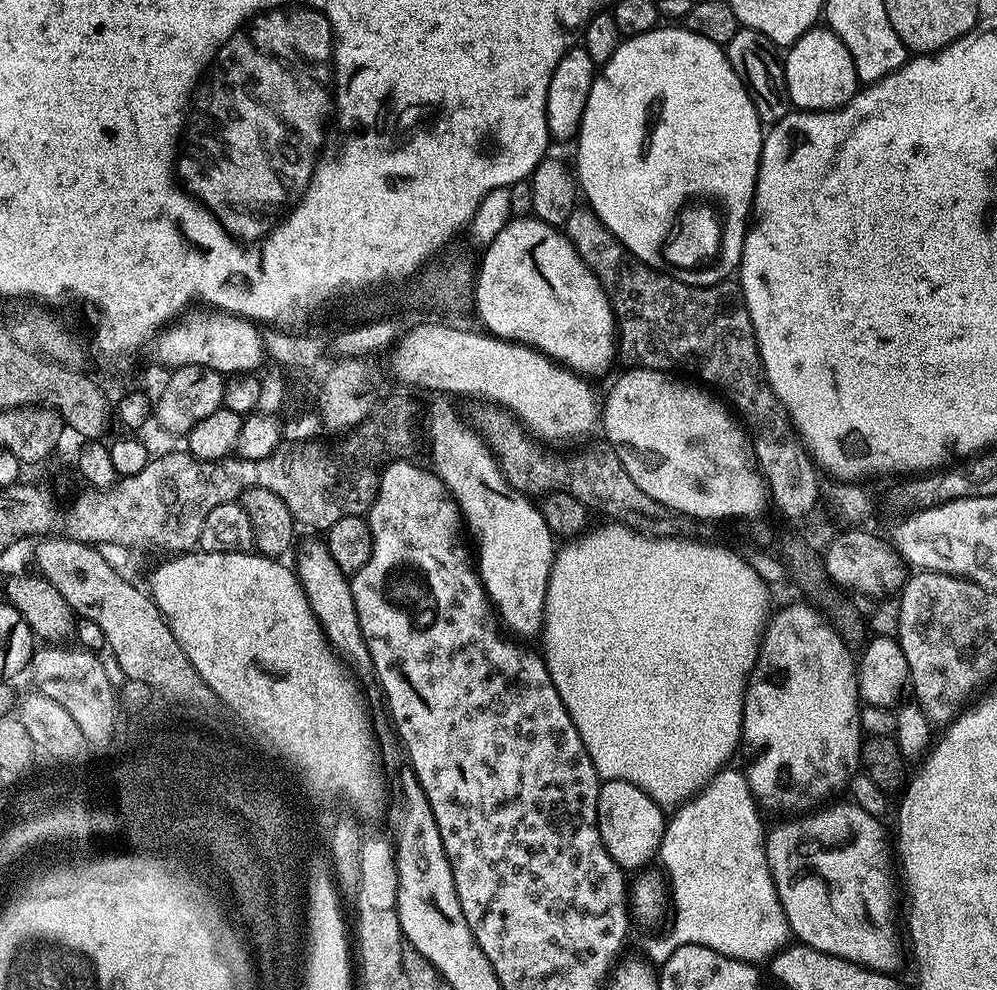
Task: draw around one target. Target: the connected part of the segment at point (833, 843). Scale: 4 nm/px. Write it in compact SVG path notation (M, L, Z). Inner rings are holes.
M836 804L833 808L828 808L829 806L821 807L819 810L812 810L816 812L809 811L807 814L809 816L804 816L801 820L788 820L785 824L780 824L776 829L769 831L766 836L766 847L768 850L768 869L772 871L772 881L774 882L774 886L776 887L776 893L778 894L778 898L782 902L782 910L786 914L786 918L788 919L788 924L792 928L792 936L795 937L803 947L813 948L814 950L818 950L819 952L825 952L826 954L830 954L831 956L837 956L838 958L842 958L843 960L849 960L850 962L854 962L855 964L860 964L864 968L871 968L874 972L883 972L885 974L895 973L895 968L900 964L900 932L896 929L896 916L892 913L892 903L896 900L896 884L892 881L892 864L894 868L894 852L888 849L888 840L890 844L890 832L883 828L882 825L879 824L878 821L875 820L874 817L871 816L870 813L867 812L864 808L859 808L856 804Z

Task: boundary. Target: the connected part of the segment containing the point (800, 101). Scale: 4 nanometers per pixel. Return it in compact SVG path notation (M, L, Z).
M827 26L811 28L809 32L797 38L792 47L787 49L782 63L788 102L793 109L831 112L832 109L846 104L858 91L854 58L850 58L850 50L846 50L842 38L835 36Z

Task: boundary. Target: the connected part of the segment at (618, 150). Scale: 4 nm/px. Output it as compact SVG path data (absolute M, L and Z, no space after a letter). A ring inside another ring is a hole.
M657 26L650 29L646 34L629 36L614 50L614 58L602 66L602 71L592 82L590 98L586 102L584 117L580 123L578 143L576 148L576 164L574 163L574 175L578 181L579 191L587 200L587 207L600 206L597 214L602 218L618 216L618 218L630 218L630 224L634 220L638 222L638 234L644 230L644 220L652 220L652 230L656 236L664 236L664 232L672 229L675 215L680 211L676 204L688 196L688 192L720 192L720 196L728 196L732 200L732 232L740 232L740 216L750 216L752 199L756 189L758 178L758 166L760 155L764 145L765 125L760 122L758 110L754 110L754 102L734 66L728 61L727 51L721 45L710 42L710 38L702 38L702 34L694 34L689 28L683 26Z

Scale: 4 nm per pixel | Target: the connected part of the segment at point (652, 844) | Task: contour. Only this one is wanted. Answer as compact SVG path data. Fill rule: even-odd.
M620 779L605 780L601 783L596 821L607 853L624 871L639 871L647 867L644 865L651 859L654 860L657 857L664 837L666 814L659 804L654 803L633 783L622 782Z

